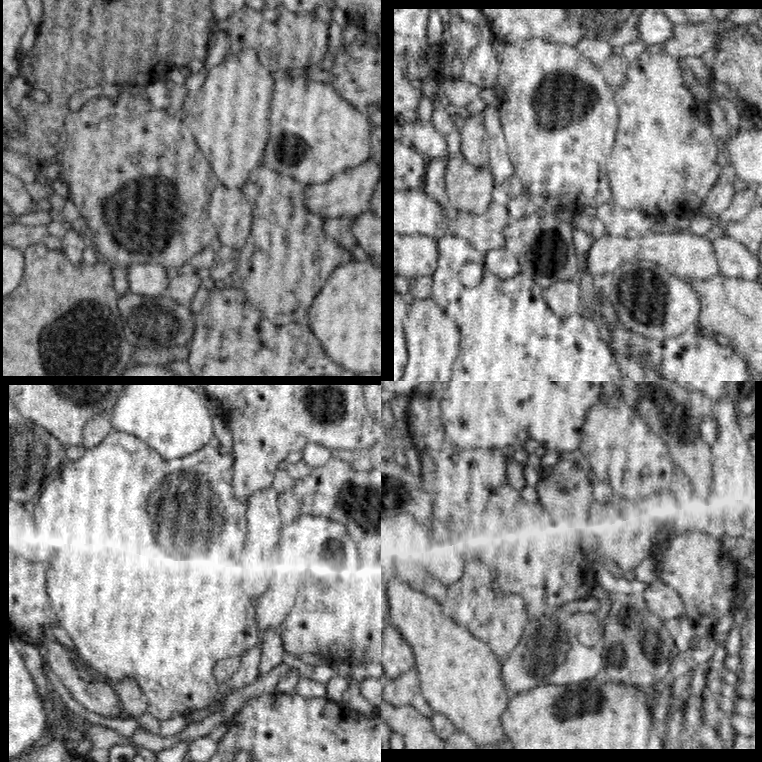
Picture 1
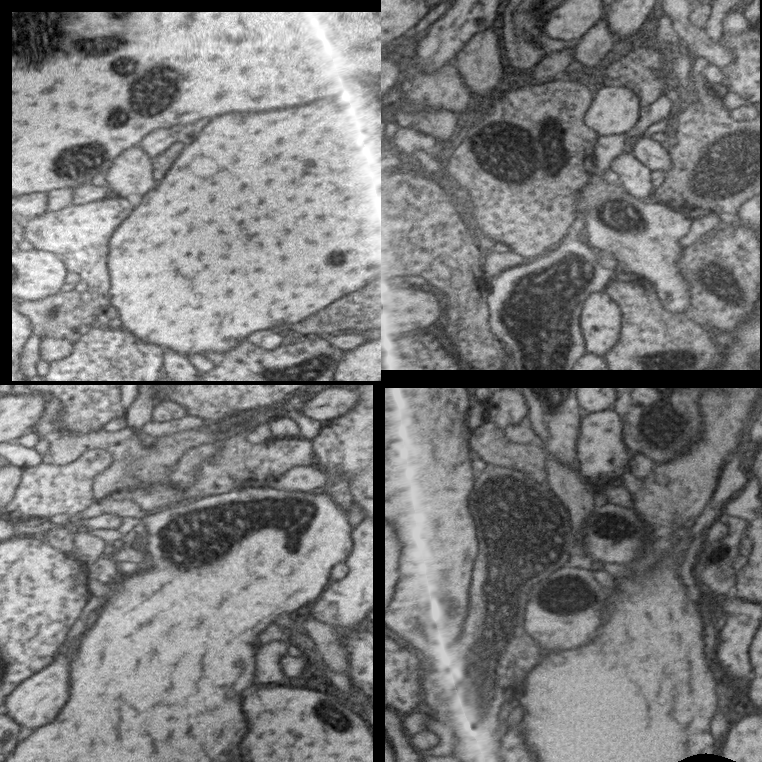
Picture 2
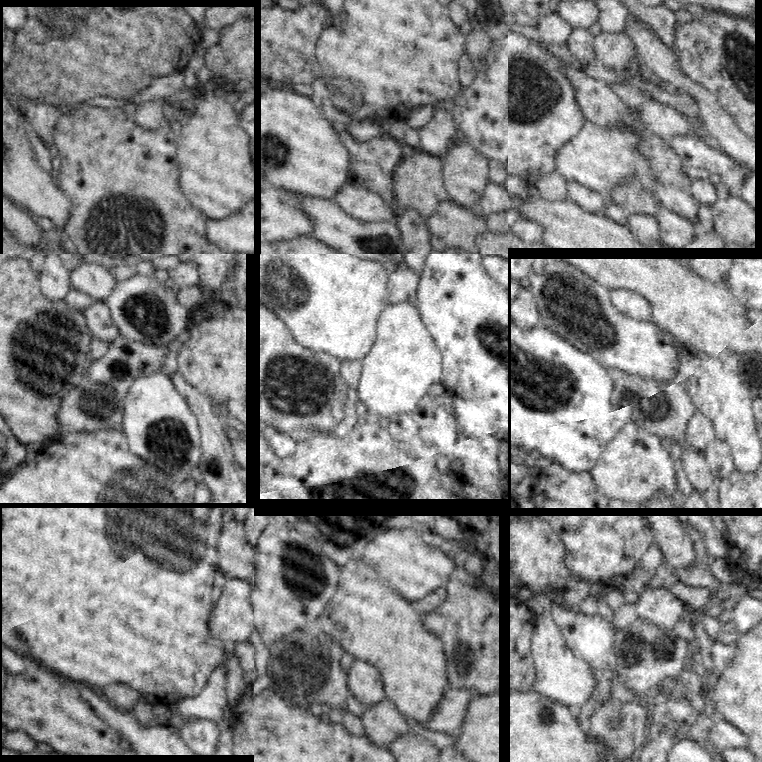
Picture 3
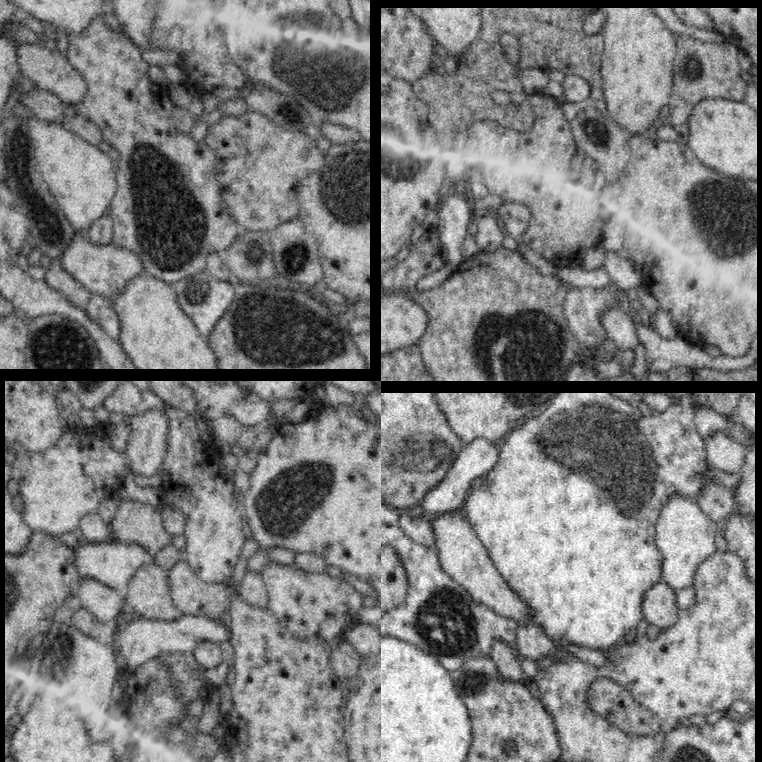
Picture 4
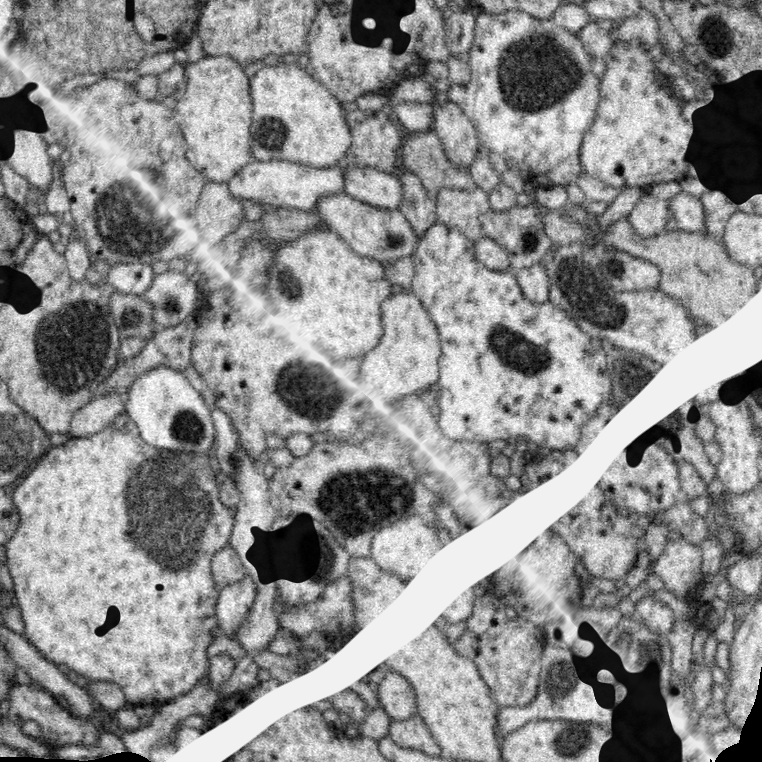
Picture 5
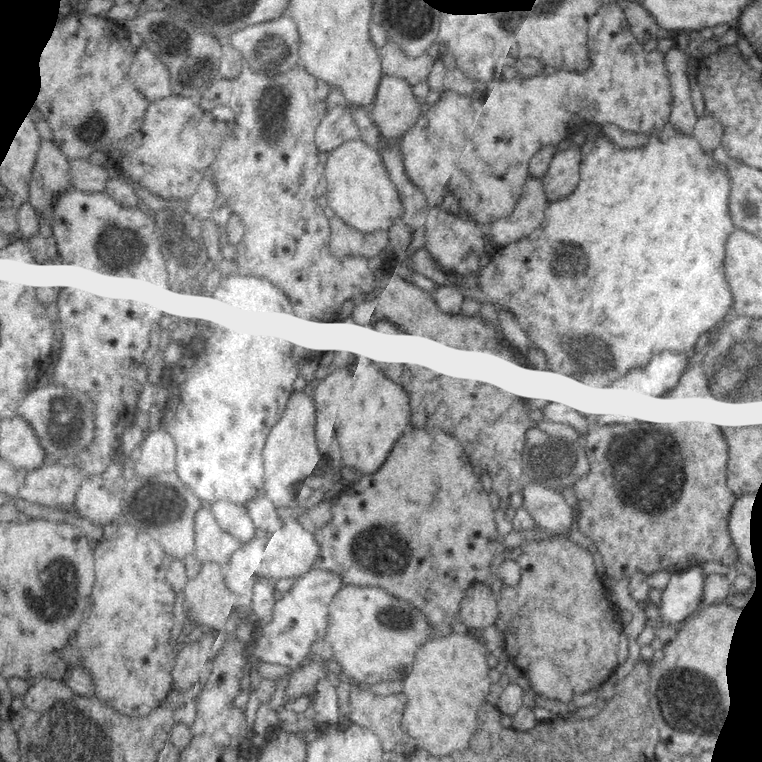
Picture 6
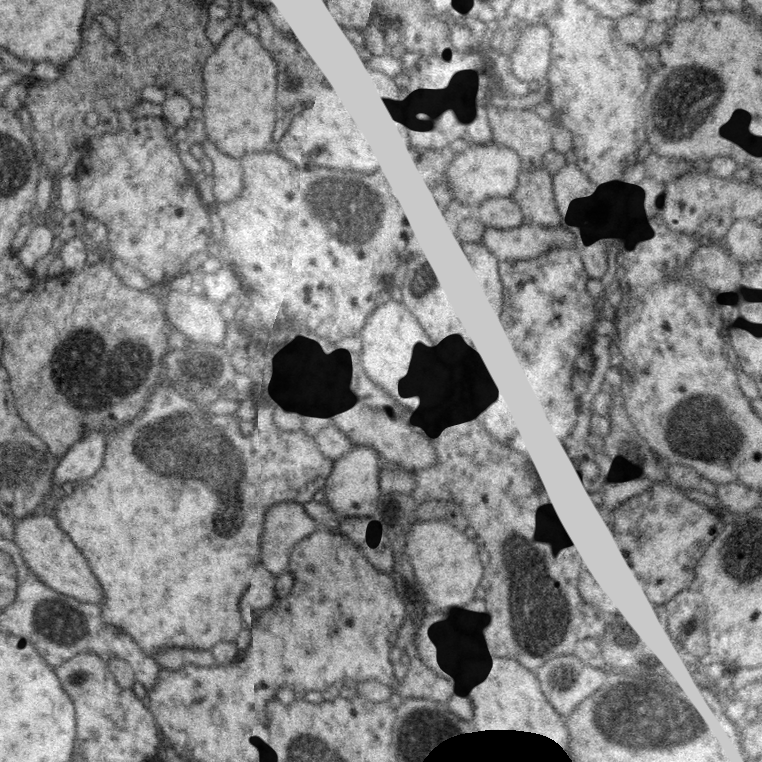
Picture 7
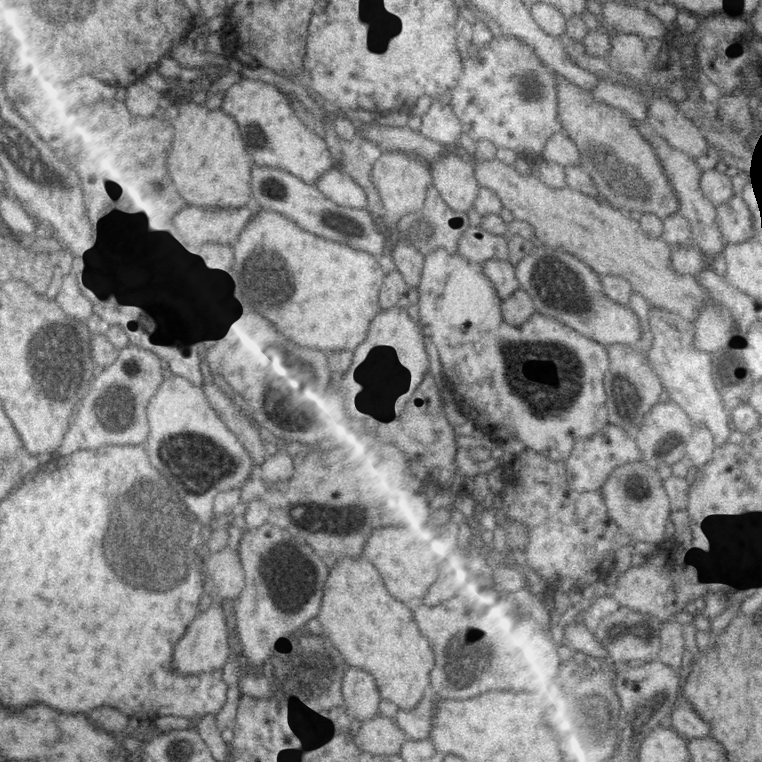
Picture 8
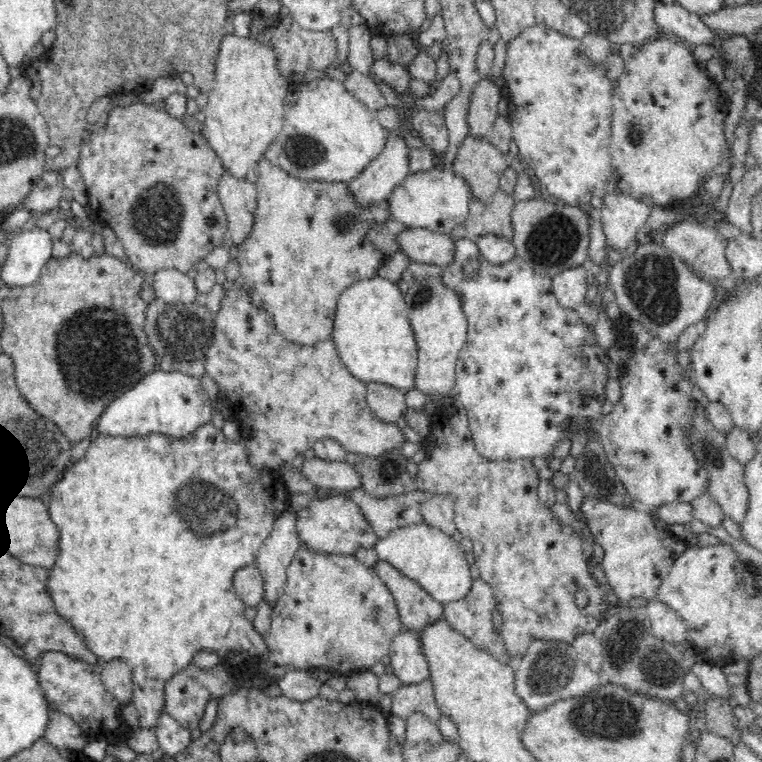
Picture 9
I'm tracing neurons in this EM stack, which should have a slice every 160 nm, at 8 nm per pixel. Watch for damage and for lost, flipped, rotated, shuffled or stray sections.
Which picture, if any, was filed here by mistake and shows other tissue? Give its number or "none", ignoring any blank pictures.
2

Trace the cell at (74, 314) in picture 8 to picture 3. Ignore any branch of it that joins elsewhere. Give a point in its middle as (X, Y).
(56, 284)

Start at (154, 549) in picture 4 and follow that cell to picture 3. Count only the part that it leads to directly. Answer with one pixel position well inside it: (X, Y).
(418, 182)

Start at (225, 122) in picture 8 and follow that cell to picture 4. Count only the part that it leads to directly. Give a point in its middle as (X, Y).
(637, 74)

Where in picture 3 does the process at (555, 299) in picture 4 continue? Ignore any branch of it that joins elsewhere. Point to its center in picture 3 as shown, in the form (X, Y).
(28, 352)

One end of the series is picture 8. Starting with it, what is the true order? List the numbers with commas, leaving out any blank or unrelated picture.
8, 3, 5, 1, 9, 6, 7, 4

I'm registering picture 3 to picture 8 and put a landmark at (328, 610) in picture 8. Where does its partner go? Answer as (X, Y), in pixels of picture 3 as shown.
(322, 607)

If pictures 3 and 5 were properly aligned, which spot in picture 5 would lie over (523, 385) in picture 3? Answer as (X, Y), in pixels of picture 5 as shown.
(521, 366)

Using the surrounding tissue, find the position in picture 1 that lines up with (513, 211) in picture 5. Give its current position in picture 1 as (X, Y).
(525, 230)

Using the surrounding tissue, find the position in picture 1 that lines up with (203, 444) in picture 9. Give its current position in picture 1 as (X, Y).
(203, 448)

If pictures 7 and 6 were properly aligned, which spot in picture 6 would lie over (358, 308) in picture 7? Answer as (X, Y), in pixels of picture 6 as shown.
(385, 455)

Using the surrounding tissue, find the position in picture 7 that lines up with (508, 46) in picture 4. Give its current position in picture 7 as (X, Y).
(124, 58)

